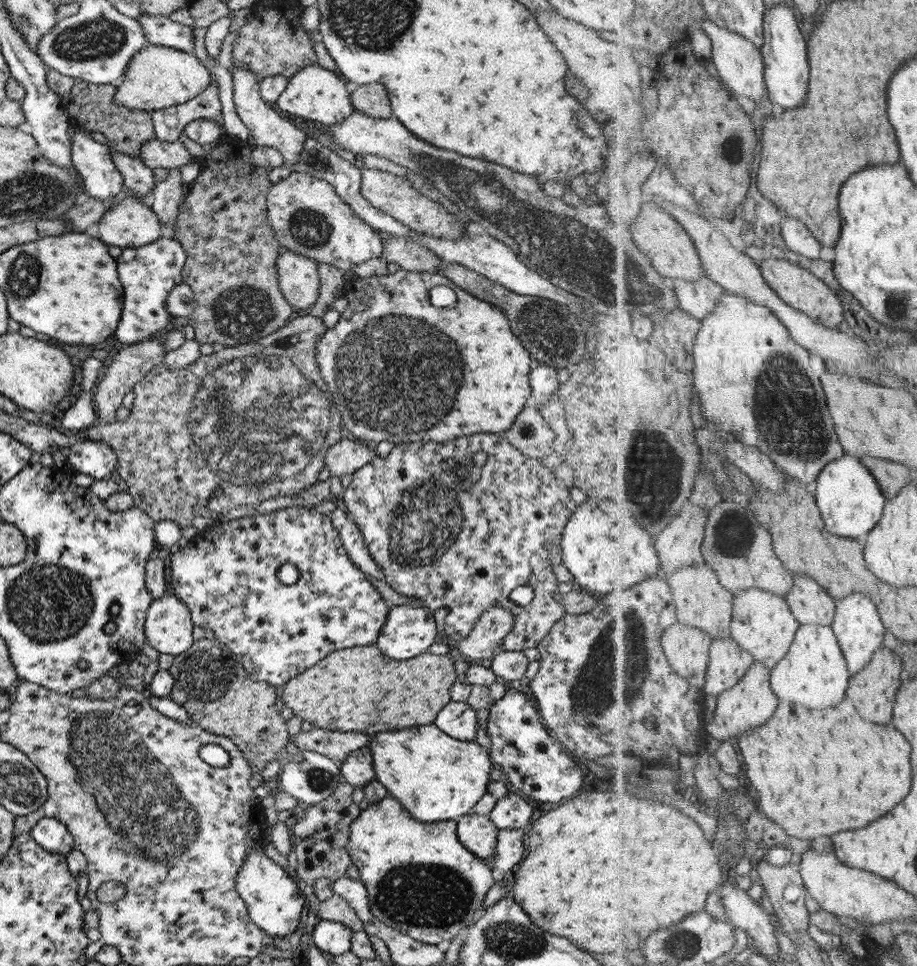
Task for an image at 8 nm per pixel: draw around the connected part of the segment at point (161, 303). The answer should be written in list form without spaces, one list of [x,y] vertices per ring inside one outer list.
[[[159,237],[155,242],[143,246],[122,248],[117,258],[116,271],[123,287],[123,302],[119,322],[112,332],[117,344],[135,345],[147,341],[159,330],[163,330],[172,317],[166,309],[166,298],[182,282],[180,275],[186,254],[174,238]]]

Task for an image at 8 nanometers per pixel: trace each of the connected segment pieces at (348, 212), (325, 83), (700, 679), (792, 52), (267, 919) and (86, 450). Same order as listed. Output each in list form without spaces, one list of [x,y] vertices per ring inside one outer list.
[[[292,171],[284,180],[272,184],[265,198],[266,219],[281,249],[342,271],[351,270],[369,258],[379,258],[382,243],[377,231],[357,218],[351,207],[335,194],[332,184]]]
[[[317,64],[300,68],[294,75],[288,78],[288,83],[283,92],[274,101],[278,110],[284,113],[294,114],[307,120],[313,120],[324,126],[331,126],[341,122],[353,111],[350,102],[351,85],[342,78],[337,78],[334,72],[320,67]]]
[[[678,622],[662,636],[662,647],[671,666],[692,686],[704,688],[712,636],[703,629]]]
[[[787,4],[767,9],[764,18],[765,44],[762,54],[766,64],[766,86],[771,102],[781,104],[783,109],[793,110],[801,106],[809,90],[809,53],[803,32],[799,28],[795,12]]]
[[[249,848],[245,862],[236,873],[235,891],[245,902],[248,917],[266,934],[266,938],[283,938],[291,934],[299,922],[299,912],[305,902],[301,894],[301,884],[287,875],[265,852],[258,848]]]
[[[85,439],[75,441],[68,450],[65,461],[75,472],[95,481],[114,477],[116,454],[107,443]]]

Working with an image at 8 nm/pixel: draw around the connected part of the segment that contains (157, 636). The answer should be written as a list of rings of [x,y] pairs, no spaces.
[[[175,595],[152,599],[144,621],[144,638],[163,654],[178,655],[191,646],[193,625],[189,609]]]

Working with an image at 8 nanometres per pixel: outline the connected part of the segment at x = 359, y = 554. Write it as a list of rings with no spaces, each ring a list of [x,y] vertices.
[[[337,507],[328,514],[328,517],[333,528],[338,532],[347,556],[355,563],[355,566],[358,566],[359,570],[362,570],[367,576],[383,582],[384,574],[368,555],[368,550],[362,541],[362,534],[355,523],[351,522],[345,512]]]

